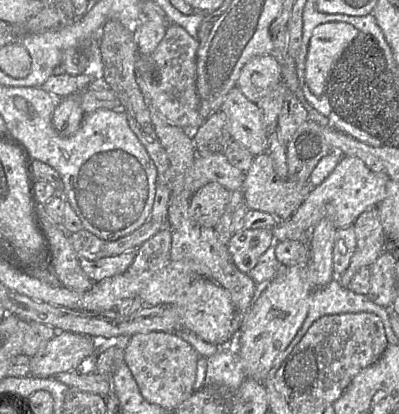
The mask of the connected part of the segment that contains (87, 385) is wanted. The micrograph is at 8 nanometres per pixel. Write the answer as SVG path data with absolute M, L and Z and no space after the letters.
M94 357L86 358L83 366L77 370L59 373L48 378L54 378L69 388L76 388L104 398L112 391L111 380L94 372Z

